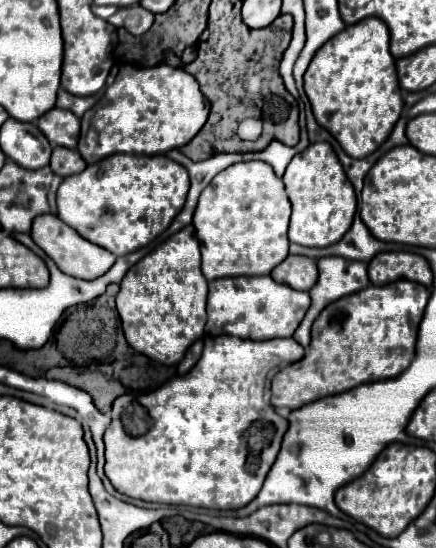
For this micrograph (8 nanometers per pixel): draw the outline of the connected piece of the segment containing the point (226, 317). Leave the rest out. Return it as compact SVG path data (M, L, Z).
M237 276L211 280L207 296L205 334L229 334L249 340L289 338L303 320L309 304L311 298L307 292L299 292L285 284L279 284L271 276Z

